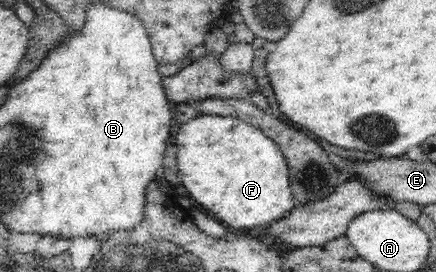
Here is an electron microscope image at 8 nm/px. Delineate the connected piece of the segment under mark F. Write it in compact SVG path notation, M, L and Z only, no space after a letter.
M201 114L191 118L186 123L182 124L176 134L176 159L178 168L178 177L181 179L181 184L186 187L189 193L189 199L194 205L200 207L204 212L209 214L212 218L221 222L225 226L229 226L231 230L248 230L253 227L262 227L262 225L269 226L273 221L278 221L284 214L287 214L295 207L296 203L292 197L292 186L290 185L290 172L288 171L288 164L286 158L282 154L279 145L267 136L260 128L244 121L243 119L234 116L221 116Z

